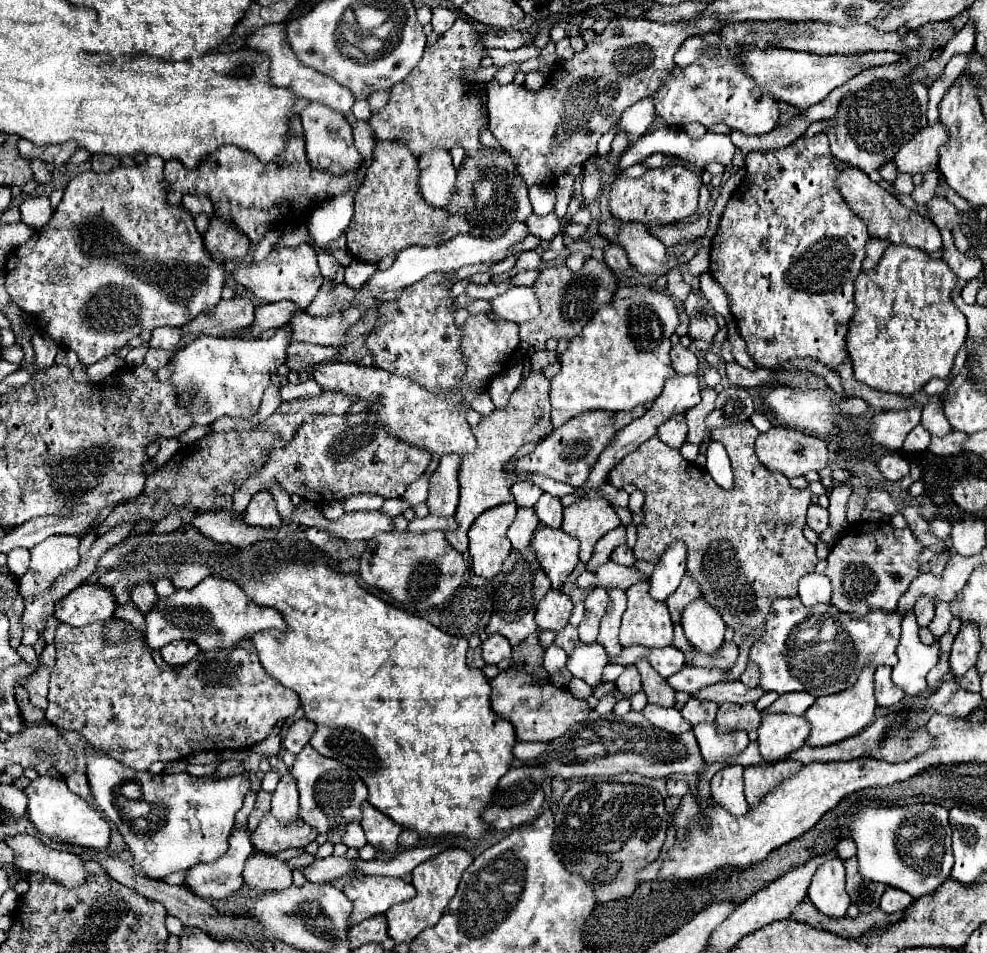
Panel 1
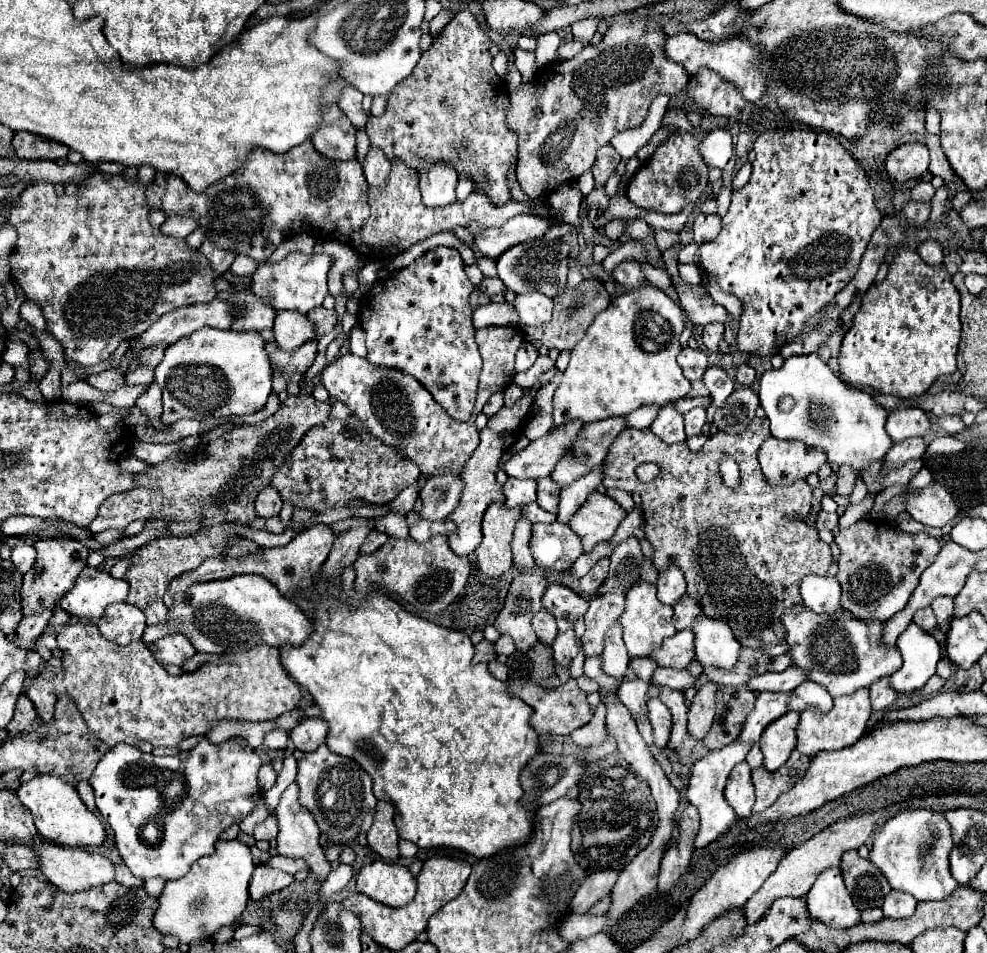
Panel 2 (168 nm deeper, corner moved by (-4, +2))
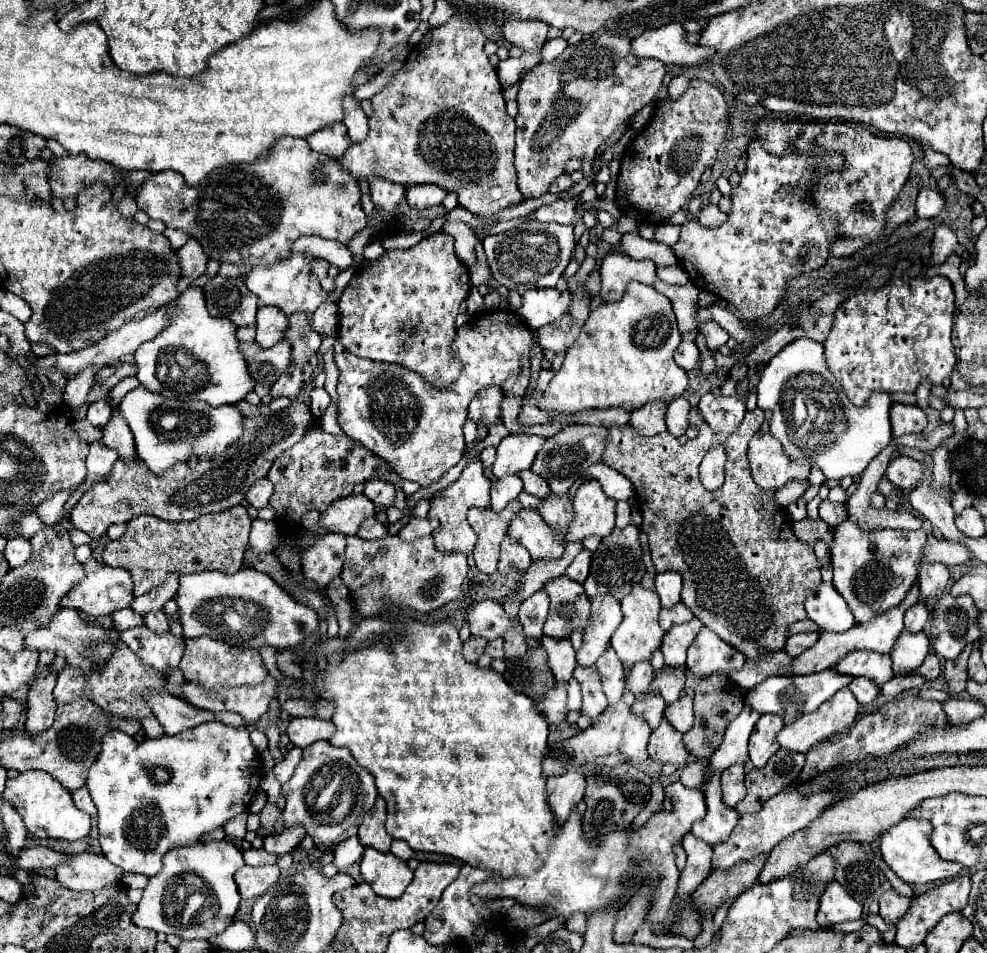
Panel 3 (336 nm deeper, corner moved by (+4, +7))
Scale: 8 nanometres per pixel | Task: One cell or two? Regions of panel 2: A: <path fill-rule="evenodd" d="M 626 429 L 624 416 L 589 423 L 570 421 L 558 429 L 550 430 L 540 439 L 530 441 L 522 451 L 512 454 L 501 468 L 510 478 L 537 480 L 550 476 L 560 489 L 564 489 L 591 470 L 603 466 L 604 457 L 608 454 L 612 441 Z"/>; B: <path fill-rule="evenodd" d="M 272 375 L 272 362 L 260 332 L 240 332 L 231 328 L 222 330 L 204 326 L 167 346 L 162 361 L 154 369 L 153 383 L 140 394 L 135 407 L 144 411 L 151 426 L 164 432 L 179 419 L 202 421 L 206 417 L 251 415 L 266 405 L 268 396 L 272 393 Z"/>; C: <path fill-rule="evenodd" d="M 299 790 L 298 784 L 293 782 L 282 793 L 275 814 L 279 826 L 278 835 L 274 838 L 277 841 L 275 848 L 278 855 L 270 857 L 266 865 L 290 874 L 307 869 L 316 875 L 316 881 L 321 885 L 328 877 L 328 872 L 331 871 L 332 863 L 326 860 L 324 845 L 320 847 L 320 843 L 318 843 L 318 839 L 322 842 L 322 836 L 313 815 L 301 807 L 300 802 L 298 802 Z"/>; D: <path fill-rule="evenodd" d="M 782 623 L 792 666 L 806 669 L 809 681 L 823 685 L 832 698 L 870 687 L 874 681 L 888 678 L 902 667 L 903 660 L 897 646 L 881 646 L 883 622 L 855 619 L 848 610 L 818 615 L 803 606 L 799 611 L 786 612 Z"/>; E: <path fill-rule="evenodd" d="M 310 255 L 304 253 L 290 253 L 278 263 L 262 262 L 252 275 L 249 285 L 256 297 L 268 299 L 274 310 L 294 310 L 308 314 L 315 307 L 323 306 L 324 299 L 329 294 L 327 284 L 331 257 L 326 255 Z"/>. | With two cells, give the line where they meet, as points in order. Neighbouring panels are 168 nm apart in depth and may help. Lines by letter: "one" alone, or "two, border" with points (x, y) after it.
A: two, border (583, 423), (568, 450), (553, 466), (550, 475)
B: two, border (153, 383), (161, 389), (161, 419), (170, 425)
C: two, border (278, 855), (299, 857), (309, 869)
D: one
E: one

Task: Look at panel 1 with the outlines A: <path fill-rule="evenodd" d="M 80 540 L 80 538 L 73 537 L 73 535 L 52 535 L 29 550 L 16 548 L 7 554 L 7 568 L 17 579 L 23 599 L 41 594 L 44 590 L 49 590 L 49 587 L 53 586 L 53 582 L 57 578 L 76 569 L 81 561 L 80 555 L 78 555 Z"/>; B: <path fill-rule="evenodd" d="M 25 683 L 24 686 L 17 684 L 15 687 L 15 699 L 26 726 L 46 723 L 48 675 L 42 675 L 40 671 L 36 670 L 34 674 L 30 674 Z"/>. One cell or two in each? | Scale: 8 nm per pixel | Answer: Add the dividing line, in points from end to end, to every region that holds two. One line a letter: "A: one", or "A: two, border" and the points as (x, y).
A: two, border (29, 550), (29, 563), (18, 579)
B: two, border (23, 686), (29, 700), (44, 710)

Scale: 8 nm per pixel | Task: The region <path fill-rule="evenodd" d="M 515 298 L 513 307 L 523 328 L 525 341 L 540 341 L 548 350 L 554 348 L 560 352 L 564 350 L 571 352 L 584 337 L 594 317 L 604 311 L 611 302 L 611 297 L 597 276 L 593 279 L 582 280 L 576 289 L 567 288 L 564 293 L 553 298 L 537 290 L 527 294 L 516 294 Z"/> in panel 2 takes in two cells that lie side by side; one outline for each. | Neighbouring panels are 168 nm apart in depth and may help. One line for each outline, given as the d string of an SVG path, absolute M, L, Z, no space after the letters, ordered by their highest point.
M596 276L593 279L582 280L576 289L565 289L564 293L553 297L554 311L550 324L541 327L523 328L524 339L527 342L540 341L544 347L558 349L562 352L572 351L580 339L584 337L586 330L594 321L598 313L604 311L611 302L611 297L604 288L604 284Z
M537 290L527 294L516 294L513 307L518 314L522 328L541 327L550 324L553 317L553 298L547 297Z

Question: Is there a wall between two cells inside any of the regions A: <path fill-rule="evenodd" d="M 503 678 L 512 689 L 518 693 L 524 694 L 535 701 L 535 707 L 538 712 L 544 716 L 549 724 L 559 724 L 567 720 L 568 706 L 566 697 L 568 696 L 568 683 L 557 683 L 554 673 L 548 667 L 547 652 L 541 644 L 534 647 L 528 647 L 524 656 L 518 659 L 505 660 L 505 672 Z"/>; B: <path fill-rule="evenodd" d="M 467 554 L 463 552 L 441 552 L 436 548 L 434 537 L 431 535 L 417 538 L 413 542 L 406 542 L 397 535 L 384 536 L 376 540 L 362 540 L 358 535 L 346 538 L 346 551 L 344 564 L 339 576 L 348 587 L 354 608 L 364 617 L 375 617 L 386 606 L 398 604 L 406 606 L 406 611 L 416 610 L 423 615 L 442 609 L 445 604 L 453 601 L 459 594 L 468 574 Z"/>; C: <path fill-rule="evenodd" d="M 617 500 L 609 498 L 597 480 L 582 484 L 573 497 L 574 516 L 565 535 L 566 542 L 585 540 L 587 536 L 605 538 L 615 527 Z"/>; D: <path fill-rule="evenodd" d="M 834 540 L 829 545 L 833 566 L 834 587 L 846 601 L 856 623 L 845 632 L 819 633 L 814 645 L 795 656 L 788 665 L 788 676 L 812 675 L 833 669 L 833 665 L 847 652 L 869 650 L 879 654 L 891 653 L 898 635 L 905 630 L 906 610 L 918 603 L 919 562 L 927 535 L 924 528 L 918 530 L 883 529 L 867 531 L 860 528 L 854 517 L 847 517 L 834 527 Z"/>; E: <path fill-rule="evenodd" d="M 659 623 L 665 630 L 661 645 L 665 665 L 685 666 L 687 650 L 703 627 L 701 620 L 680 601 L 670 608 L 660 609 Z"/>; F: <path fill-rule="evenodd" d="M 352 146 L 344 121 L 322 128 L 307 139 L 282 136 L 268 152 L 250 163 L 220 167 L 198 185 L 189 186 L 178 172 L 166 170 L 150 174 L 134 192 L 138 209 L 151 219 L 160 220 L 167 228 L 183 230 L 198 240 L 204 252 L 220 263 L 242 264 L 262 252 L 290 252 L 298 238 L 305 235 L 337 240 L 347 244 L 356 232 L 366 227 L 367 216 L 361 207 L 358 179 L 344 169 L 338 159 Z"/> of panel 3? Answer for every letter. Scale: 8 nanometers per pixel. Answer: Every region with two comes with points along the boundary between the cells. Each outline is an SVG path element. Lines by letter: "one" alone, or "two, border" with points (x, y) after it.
A: two, border (557, 683), (546, 693), (535, 701)
B: one
C: one
D: two, border (917, 577), (907, 594), (896, 606), (889, 607), (863, 623), (856, 623)
E: two, border (695, 617), (672, 625), (665, 631)
F: two, border (307, 139), (307, 143), (313, 149), (337, 159)

